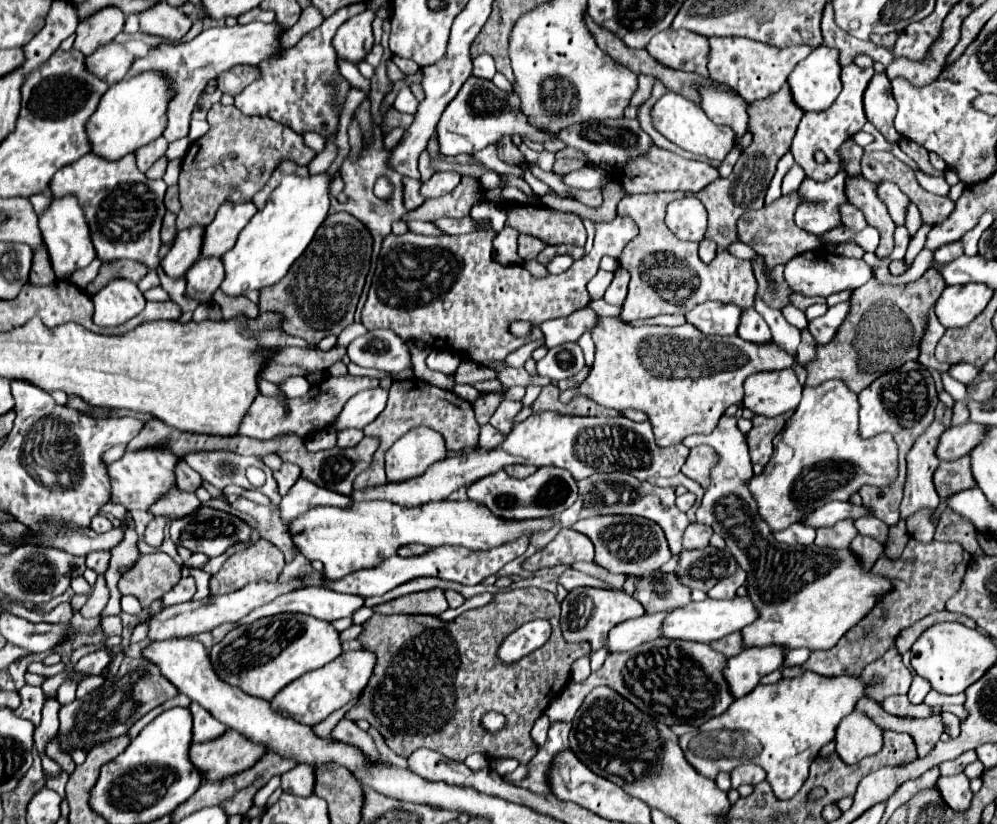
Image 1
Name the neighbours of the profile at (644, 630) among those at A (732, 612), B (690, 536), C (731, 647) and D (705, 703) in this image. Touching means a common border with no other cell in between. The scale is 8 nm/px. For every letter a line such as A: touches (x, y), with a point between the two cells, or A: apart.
A: touches (662, 624)
B: apart
C: apart
D: touches (636, 647)

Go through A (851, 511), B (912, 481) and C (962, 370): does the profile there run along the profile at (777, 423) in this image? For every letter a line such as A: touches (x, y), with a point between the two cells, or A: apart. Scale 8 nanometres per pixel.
A: apart
B: apart
C: apart

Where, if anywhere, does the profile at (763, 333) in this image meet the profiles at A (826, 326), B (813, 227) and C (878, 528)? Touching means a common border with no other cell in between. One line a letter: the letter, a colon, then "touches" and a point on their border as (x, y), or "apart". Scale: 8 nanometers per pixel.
A: apart
B: apart
C: apart

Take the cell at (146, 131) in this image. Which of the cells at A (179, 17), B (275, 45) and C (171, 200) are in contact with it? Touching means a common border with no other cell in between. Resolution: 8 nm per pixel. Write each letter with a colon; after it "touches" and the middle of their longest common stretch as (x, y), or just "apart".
A: apart
B: touches (172, 95)
C: apart

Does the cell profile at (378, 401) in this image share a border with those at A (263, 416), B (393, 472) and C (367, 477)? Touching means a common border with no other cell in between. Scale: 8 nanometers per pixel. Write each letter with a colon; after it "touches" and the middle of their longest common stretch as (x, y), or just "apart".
A: touches (349, 399)
B: apart
C: touches (381, 412)

